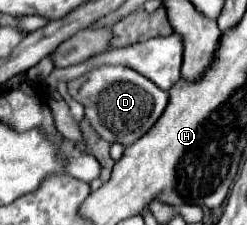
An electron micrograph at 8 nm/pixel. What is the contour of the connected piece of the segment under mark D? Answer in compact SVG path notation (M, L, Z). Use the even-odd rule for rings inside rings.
M101 65L91 69L69 83L69 95L85 107L85 117L101 139L125 147L133 145L157 123L169 101L169 95L153 81L123 65Z

